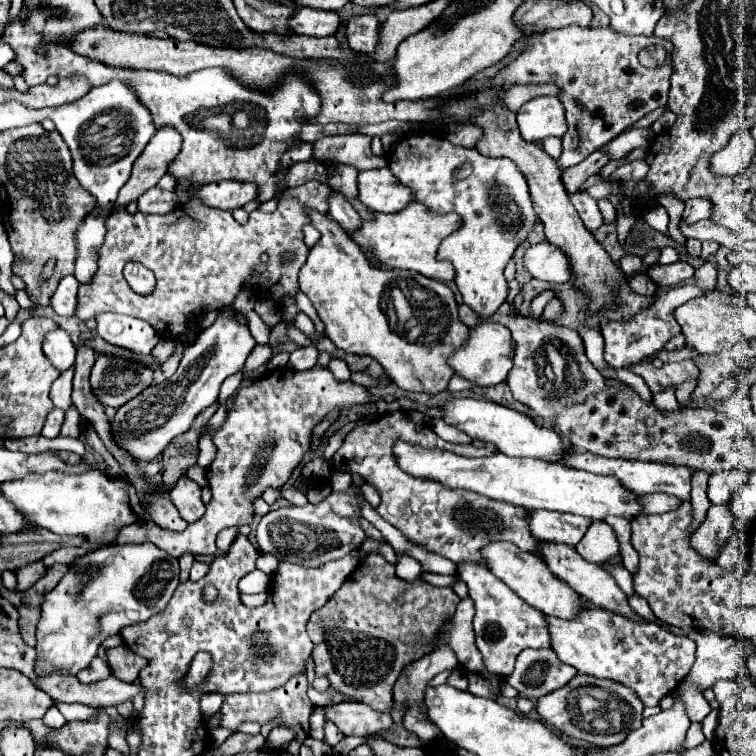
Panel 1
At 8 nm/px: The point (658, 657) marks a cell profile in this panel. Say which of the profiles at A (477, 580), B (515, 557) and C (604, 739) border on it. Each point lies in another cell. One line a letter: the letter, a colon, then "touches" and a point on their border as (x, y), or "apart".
A: touches (548, 631)
B: touches (563, 618)
C: touches (617, 681)

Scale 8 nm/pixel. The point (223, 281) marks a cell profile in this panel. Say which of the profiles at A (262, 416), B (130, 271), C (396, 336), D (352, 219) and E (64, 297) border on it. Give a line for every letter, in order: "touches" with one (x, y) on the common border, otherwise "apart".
A: apart
B: touches (128, 283)
C: touches (313, 209)
D: touches (327, 200)
E: touches (76, 299)

